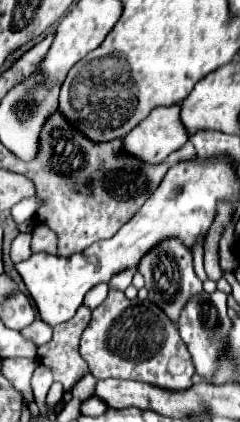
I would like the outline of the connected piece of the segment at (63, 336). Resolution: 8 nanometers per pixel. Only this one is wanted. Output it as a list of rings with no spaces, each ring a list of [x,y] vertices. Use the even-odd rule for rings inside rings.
[[[81,306],[73,320],[53,328],[53,338],[39,348],[39,362],[53,372],[53,378],[69,390],[89,368],[79,354],[79,338],[91,320],[91,310]]]

